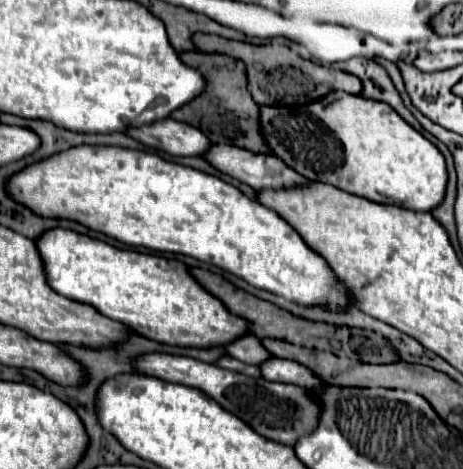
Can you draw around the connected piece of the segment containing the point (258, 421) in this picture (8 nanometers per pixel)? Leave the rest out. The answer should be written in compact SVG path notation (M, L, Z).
M147 354L135 360L139 372L155 378L163 378L167 382L179 382L197 390L203 390L207 396L215 398L225 410L247 422L257 434L267 440L275 440L287 446L295 446L295 442L305 436L307 432L315 430L319 424L319 402L307 394L305 388L283 384L283 382L269 382L265 378L251 378L245 374L237 374L215 364L199 362L187 356L169 356L169 354Z

